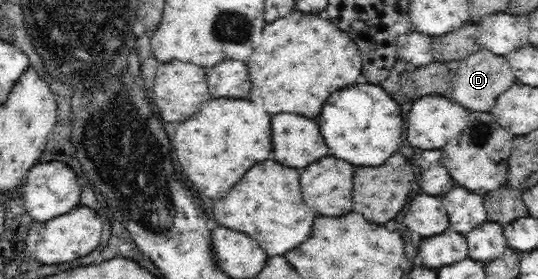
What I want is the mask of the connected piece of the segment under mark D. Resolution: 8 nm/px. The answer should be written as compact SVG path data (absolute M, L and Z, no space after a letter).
M480 50L460 61L460 66L452 72L452 100L464 106L468 112L488 112L494 109L498 98L510 90L517 81L507 56L492 54L490 50Z

